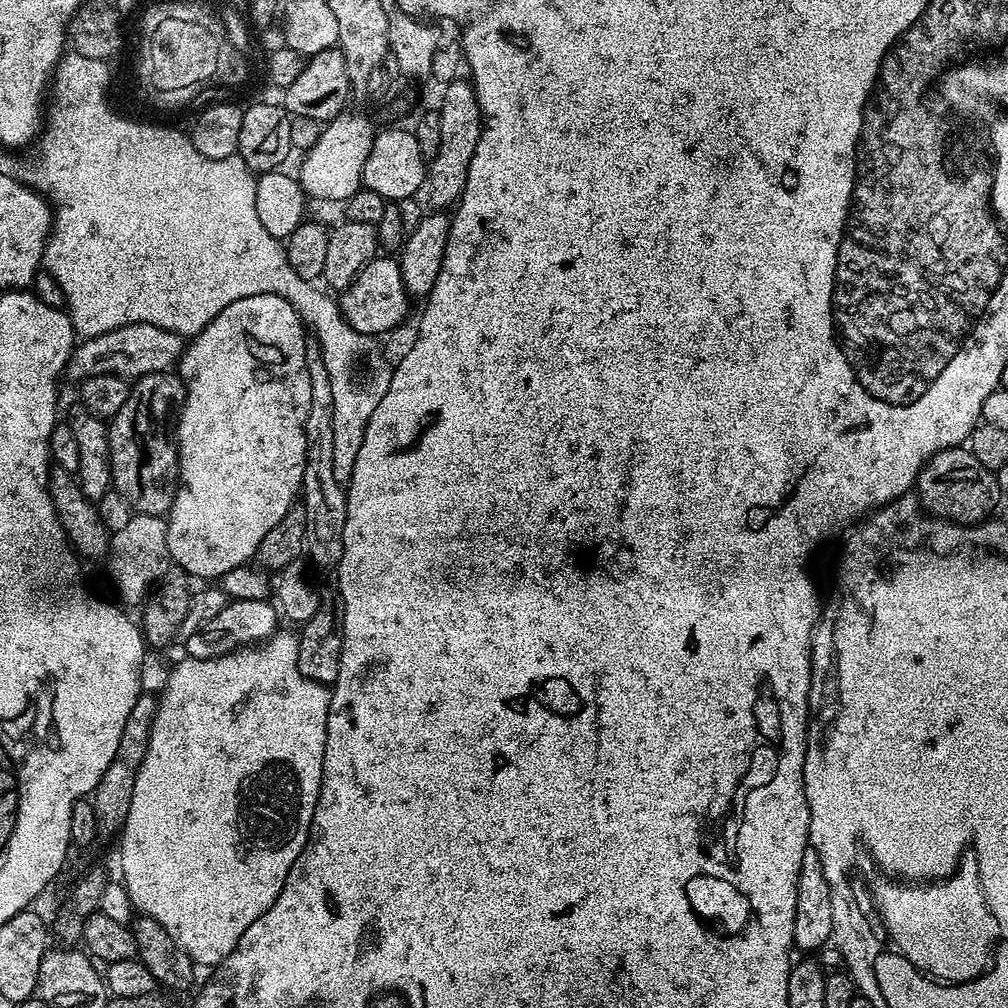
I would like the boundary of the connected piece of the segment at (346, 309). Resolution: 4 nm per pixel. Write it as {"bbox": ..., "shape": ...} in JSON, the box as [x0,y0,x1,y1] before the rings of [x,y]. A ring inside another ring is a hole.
{"bbox":[339,254,410,338],"shape":[[[377,254],[361,272],[353,278],[350,286],[339,293],[340,312],[358,330],[358,334],[380,338],[383,332],[392,332],[408,316],[410,297],[402,282],[400,265],[391,255]]]}

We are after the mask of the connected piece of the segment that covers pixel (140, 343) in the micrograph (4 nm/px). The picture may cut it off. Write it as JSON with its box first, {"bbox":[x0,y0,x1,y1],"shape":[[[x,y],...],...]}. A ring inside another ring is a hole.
{"bbox":[66,324,186,382],"shape":[[[127,324],[110,330],[106,334],[89,336],[77,343],[72,349],[66,369],[67,379],[83,382],[91,376],[123,376],[139,378],[155,372],[167,372],[175,369],[180,362],[180,355],[186,347],[185,337],[170,330],[162,330],[149,324]]]}

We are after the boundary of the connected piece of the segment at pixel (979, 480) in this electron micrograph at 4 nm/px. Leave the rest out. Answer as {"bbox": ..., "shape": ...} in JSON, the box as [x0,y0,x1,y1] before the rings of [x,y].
{"bbox":[918,446,1002,526],"shape":[[[957,446],[942,450],[928,459],[920,471],[918,499],[931,515],[971,526],[989,519],[995,513],[992,511],[1002,499],[1002,493],[995,471],[984,466],[967,447]]]}

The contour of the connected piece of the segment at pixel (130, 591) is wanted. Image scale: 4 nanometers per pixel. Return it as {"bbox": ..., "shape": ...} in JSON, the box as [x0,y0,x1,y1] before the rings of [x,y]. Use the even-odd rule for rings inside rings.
{"bbox":[106,514,170,605],"shape":[[[133,514],[130,522],[122,526],[122,530],[111,533],[106,563],[108,563],[108,572],[112,575],[112,584],[120,595],[121,605],[143,605],[152,589],[168,573],[170,557],[166,546],[167,537],[168,525],[161,517],[139,514]]]}

